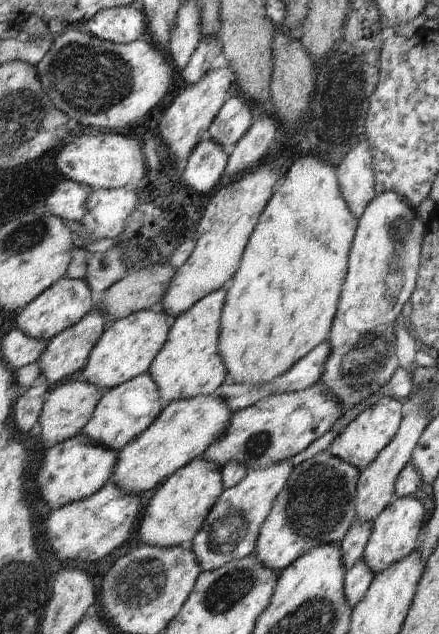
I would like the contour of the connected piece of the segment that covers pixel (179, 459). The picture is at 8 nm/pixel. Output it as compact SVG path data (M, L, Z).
M199 395L195 398L170 402L163 407L161 414L139 436L135 437L135 440L128 442L118 451L118 459L109 481L126 493L142 496L143 492L155 488L159 482L162 483L167 477L189 464L193 459L203 455L205 449L215 439L226 433L232 414L231 409L226 405L226 401L219 397Z

